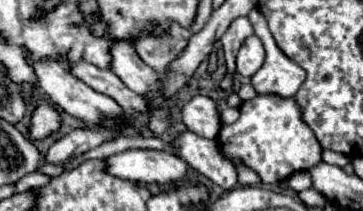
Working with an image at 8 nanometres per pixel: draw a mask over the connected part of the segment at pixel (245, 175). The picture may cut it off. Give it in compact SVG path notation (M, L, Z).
M237 165L237 173L239 173L239 183L241 185L257 185L257 183L261 183L259 175L253 169L245 167L245 165Z

